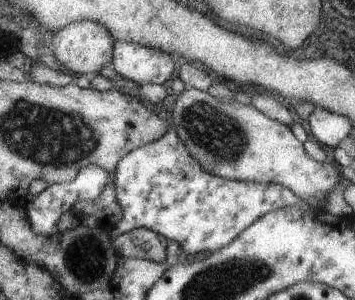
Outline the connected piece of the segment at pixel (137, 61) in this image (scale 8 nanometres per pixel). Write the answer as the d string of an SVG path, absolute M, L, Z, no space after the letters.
M119 39L113 43L110 61L117 74L140 87L149 83L167 85L175 57L162 50Z

